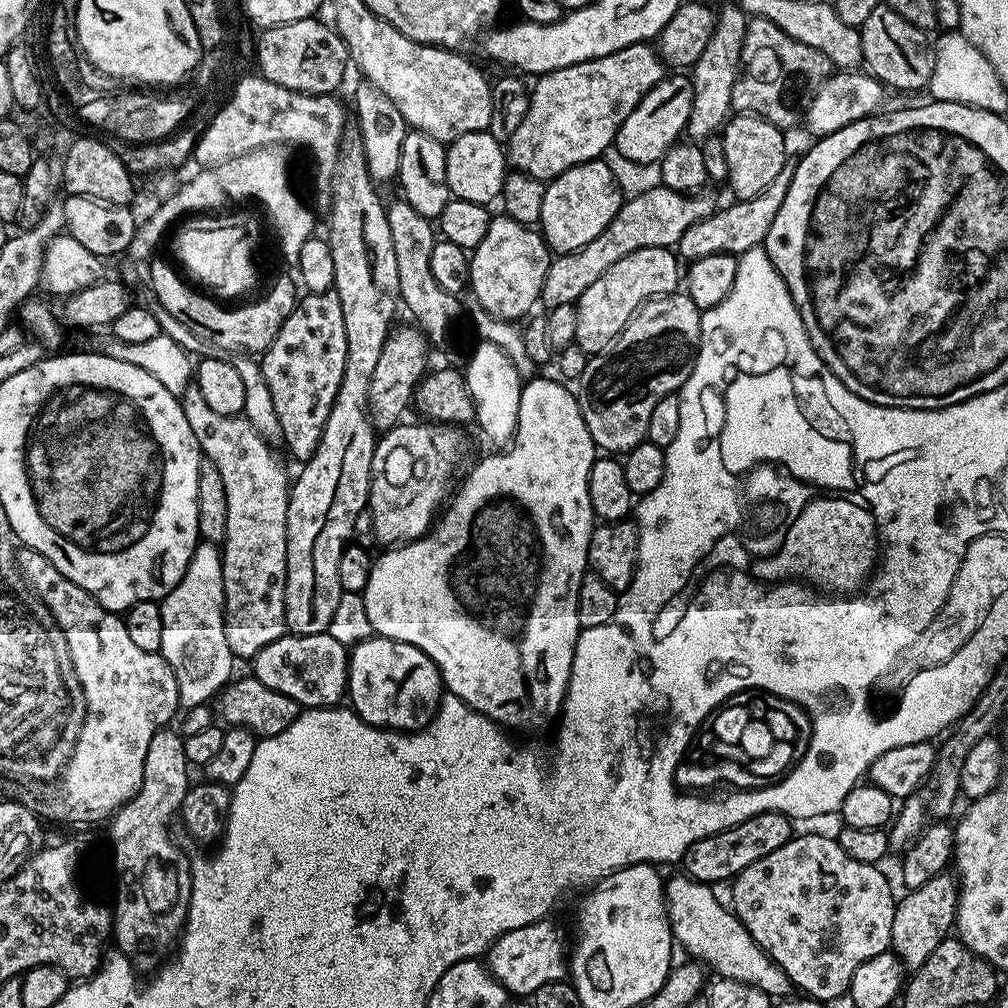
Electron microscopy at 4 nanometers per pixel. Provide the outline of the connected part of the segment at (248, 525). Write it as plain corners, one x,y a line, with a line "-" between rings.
194,382
189,383
179,397
182,410
186,414
186,422
190,422
190,430
194,430
194,438
198,442
201,453
209,460
214,462
214,466
218,466
218,474
222,474
222,482
226,486
226,534
222,545
222,582
224,583
224,598
222,607
224,610
224,633
226,634
226,646
230,646
233,657
251,658
258,654
258,650
262,650
262,646
270,646
270,642
274,642
278,637
285,635
286,625
284,623
284,599
286,598
286,546
288,545
288,494
290,491
290,476
284,473
282,465
276,461
276,456
271,452
269,441
263,440
254,426
250,426
250,422
245,416
227,416
226,414
214,414
214,410
210,410
210,406
206,406
206,398
202,398
202,390

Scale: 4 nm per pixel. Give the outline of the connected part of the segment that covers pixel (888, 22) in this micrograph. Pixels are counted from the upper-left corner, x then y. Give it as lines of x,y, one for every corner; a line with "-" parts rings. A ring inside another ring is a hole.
886,2
874,6
870,18
859,28
862,38
862,54
867,71
889,89
901,88
904,92
927,89
936,65
936,49
929,33
910,26
906,18
894,14

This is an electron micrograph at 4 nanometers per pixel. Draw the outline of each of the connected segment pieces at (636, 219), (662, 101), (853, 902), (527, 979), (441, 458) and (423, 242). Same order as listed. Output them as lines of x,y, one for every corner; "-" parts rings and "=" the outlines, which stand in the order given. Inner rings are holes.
663,186
655,187
648,188
629,200
627,197
621,203
618,214
614,214
606,230
602,230
602,234
594,238
594,242
582,246
576,252
559,253
549,263
539,299
545,309
557,308
563,304
575,305
582,290
602,278
602,274
606,274
606,270
610,270
610,266
614,266
618,258
626,258
626,254
634,254
634,250
672,248
679,245
682,234
686,234
690,226
694,226
699,220
705,220
714,211
711,198
700,196
704,194
685,194
=
668,74
651,88
634,106
634,110
616,131
615,151
620,151
632,164
655,165
673,144
685,135
694,102
691,79
684,74
=
796,834
786,846
778,846
774,854
758,858
735,876
730,884
730,907
758,947
790,978
793,989
801,988
801,993
813,1000
836,1000
847,993
850,978
854,978
854,970
862,962
889,951
897,897
892,896
892,888
880,870
875,864
854,862
842,850
839,839
=
545,918
535,920
526,926
518,926
518,930
510,930
499,936
487,950
488,971
504,991
513,997
531,997
532,993
538,990
538,986
546,986
546,982
565,979
569,971
570,964
566,959
564,936
550,921
551,919
=
436,422
408,423
396,424
376,441
366,511
374,518
374,534
380,546
409,544
429,535
445,499
448,479
460,460
459,427
=
397,198
387,205
390,222
390,238
394,242
394,259
398,262
398,290
400,304
408,307
415,327
428,338
429,345
436,348
452,348
456,344
456,324
465,323
466,308
460,305
460,296
450,294
438,286
434,273
430,270
430,254
438,239
437,229
427,216
418,214
414,206
403,198

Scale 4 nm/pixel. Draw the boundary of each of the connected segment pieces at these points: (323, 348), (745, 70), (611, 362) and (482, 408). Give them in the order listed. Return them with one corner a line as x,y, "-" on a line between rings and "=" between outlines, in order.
336,291
301,295
258,363
262,378
270,388
270,398
274,400
278,426
282,426
283,447
288,447
289,454
297,462
310,459
314,450
318,450
326,418
330,418
330,410
334,406
334,398
338,398
338,386
342,386
342,374
346,370
346,322
342,322
342,302
338,302
=
761,16
749,19
746,42
742,46
740,77
734,82
732,106
737,113
760,116
781,130
803,121
814,94
832,75
832,63
814,46
806,46
790,34
778,30
774,22
=
677,290
671,296
655,296
654,299
641,304
639,310
630,318
630,322
626,322
624,329
602,351
589,355
586,370
582,370
582,374
574,381
574,395
580,407
582,418
586,422
586,430
590,430
590,438
596,443
596,447
601,453
623,454
629,452
634,446
645,443
650,426
650,413
654,411
654,406
658,406
658,402
662,402
662,398
677,395
694,370
696,355
700,349
700,313
700,308
683,291
=
479,341
477,345
468,360
468,365
463,365
462,368
468,393
476,411
474,424
475,427
480,427
481,434
490,443
496,444
492,446
507,446
516,435
522,377
510,358
506,358
506,354
503,354
498,346
484,341

